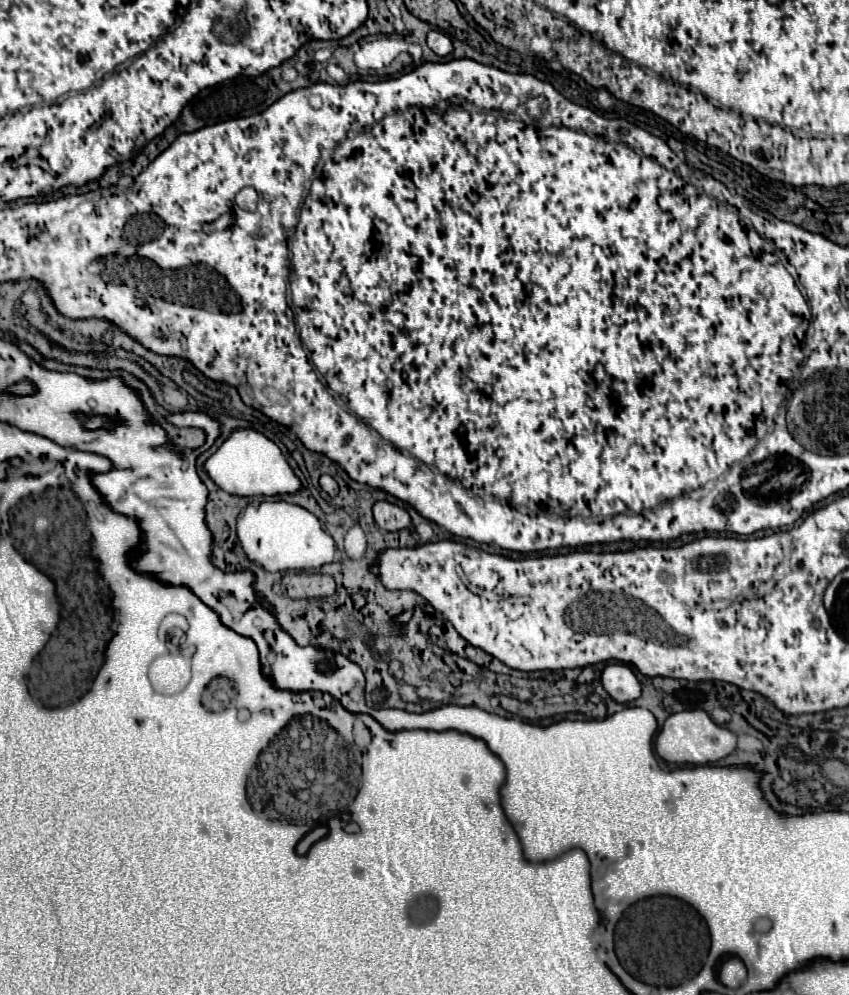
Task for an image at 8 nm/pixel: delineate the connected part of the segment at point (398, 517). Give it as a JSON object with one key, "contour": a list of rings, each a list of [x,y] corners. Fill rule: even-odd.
{"contour":[[[376,502],[374,504],[374,520],[378,524],[380,530],[402,530],[402,528],[410,528],[410,516],[402,506],[390,504],[390,502]]]}

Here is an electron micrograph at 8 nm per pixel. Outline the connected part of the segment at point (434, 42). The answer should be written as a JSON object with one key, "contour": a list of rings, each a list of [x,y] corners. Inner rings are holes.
{"contour":[[[430,30],[428,34],[428,48],[438,56],[448,56],[452,52],[452,42],[438,30]]]}

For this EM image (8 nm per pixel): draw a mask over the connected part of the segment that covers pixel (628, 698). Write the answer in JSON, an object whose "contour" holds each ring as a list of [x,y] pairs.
{"contour":[[[608,664],[602,670],[602,686],[616,702],[632,702],[640,696],[640,682],[630,666]]]}

